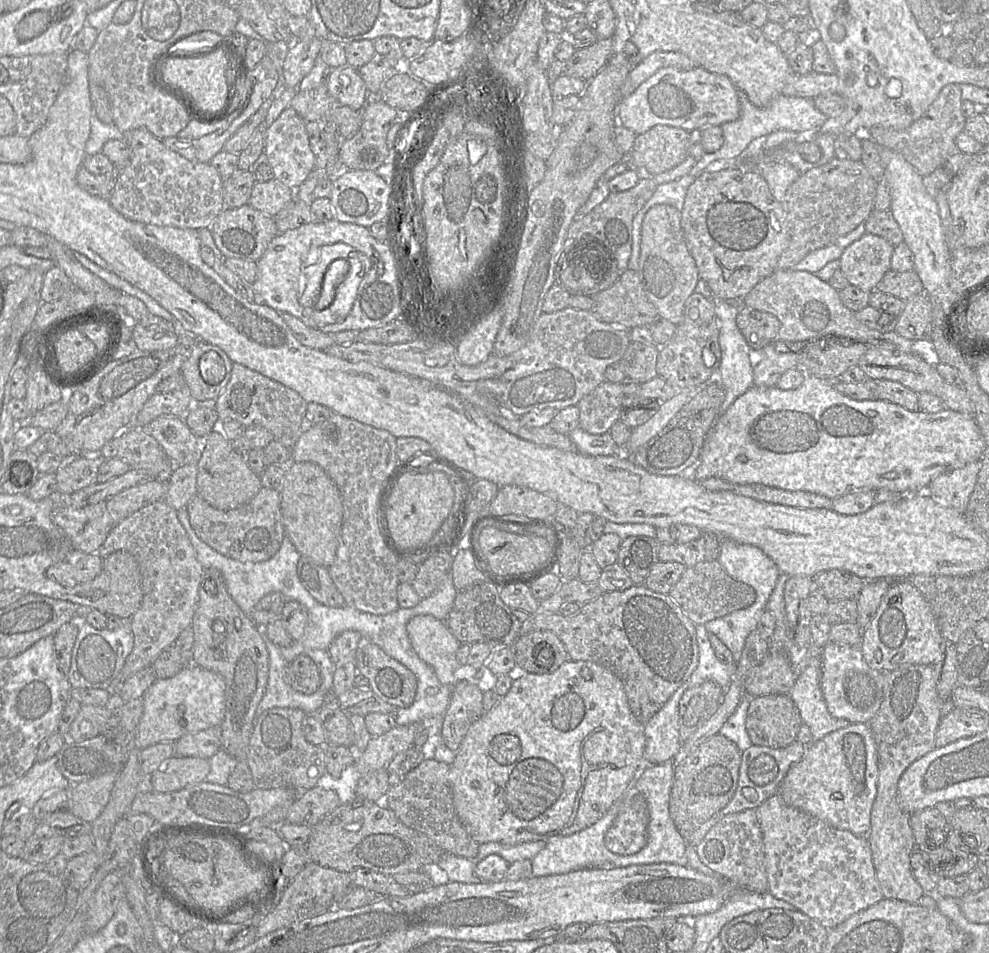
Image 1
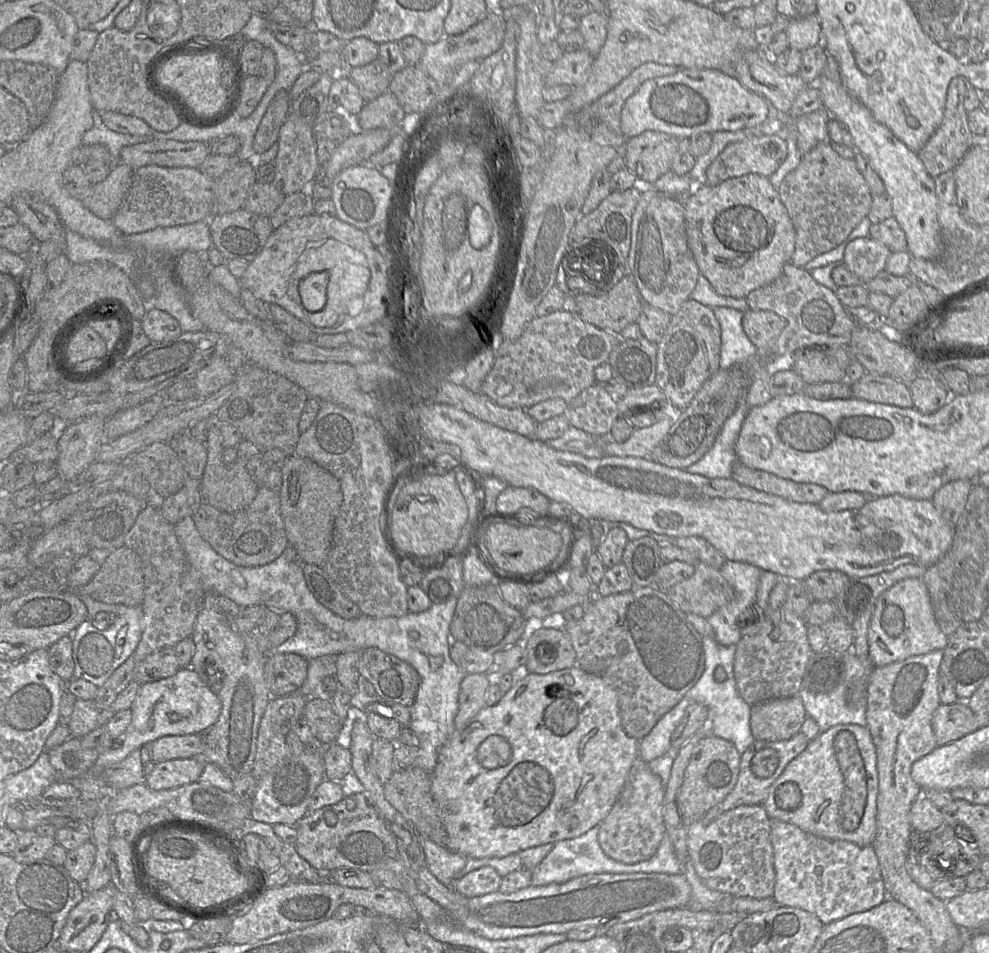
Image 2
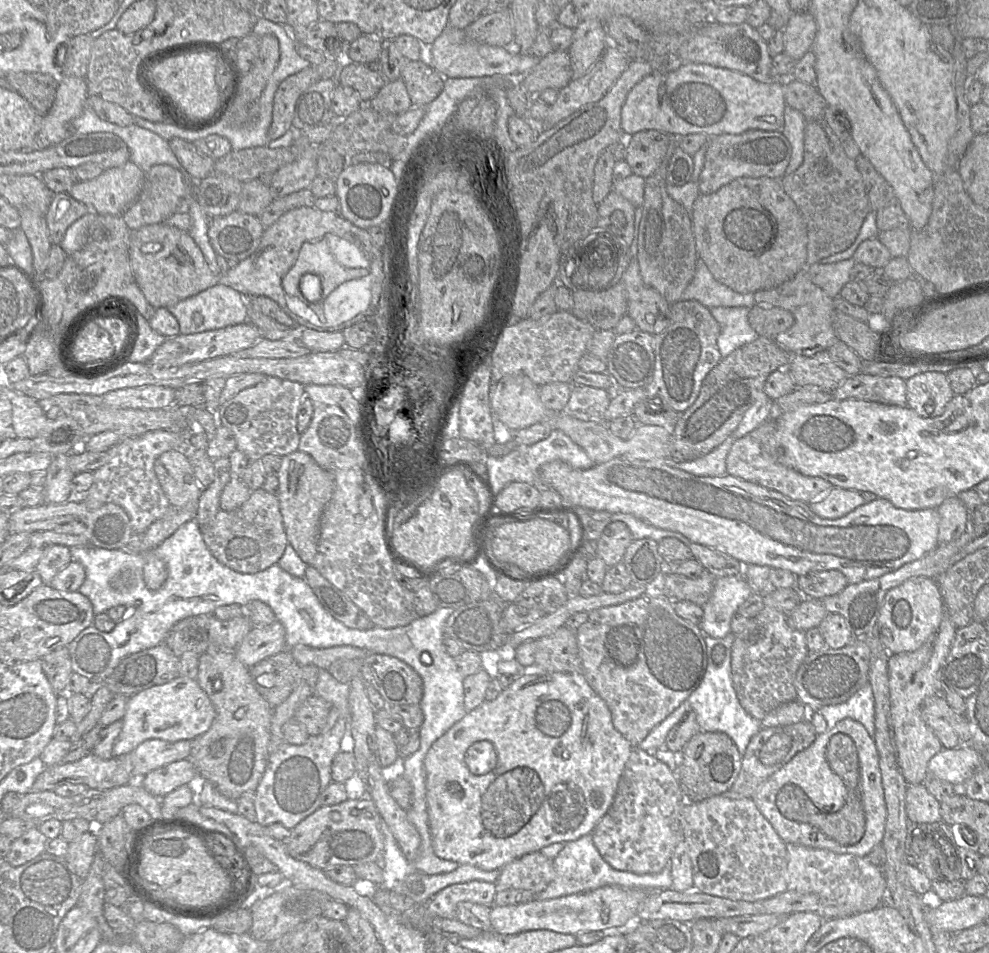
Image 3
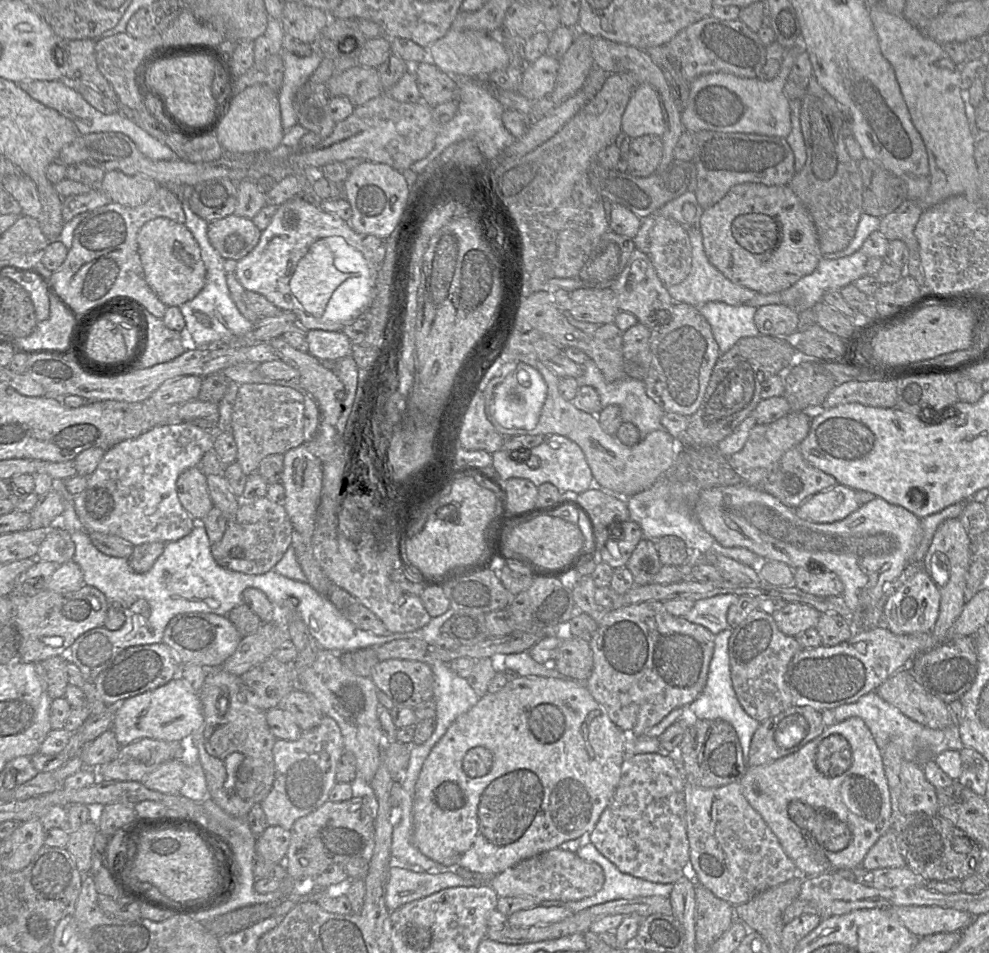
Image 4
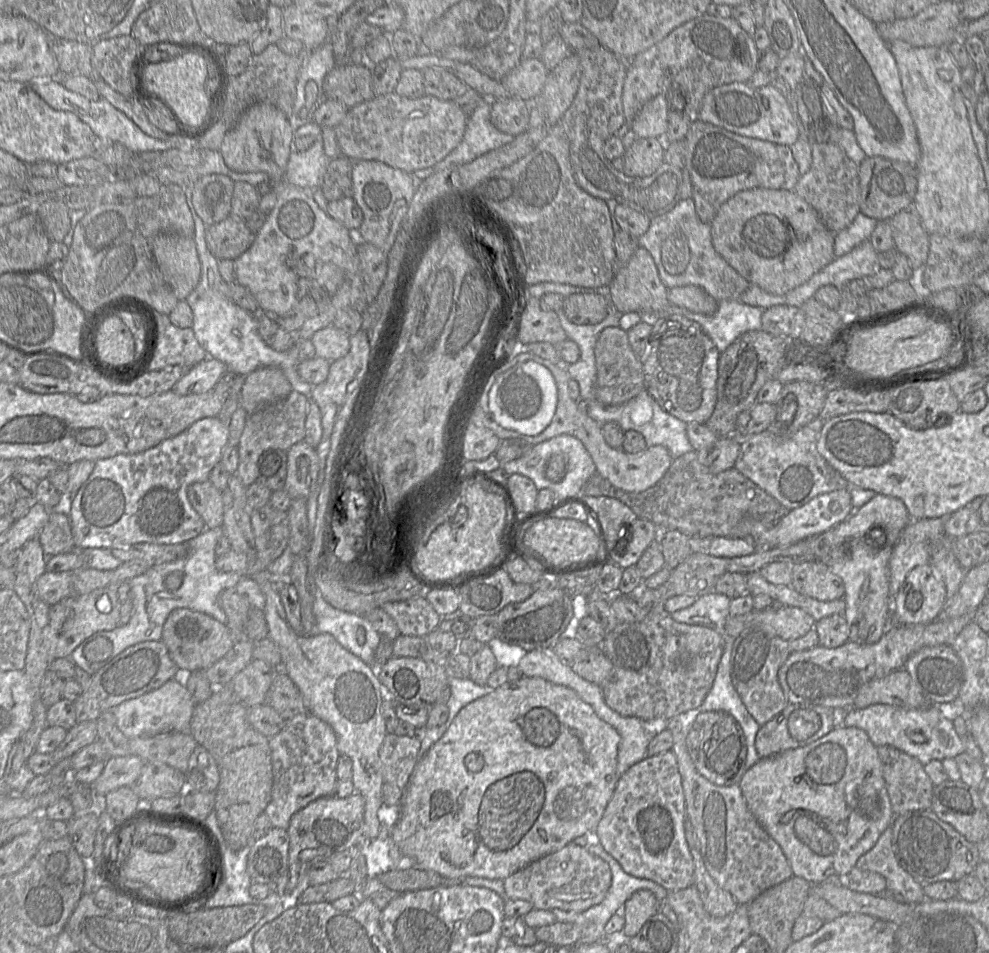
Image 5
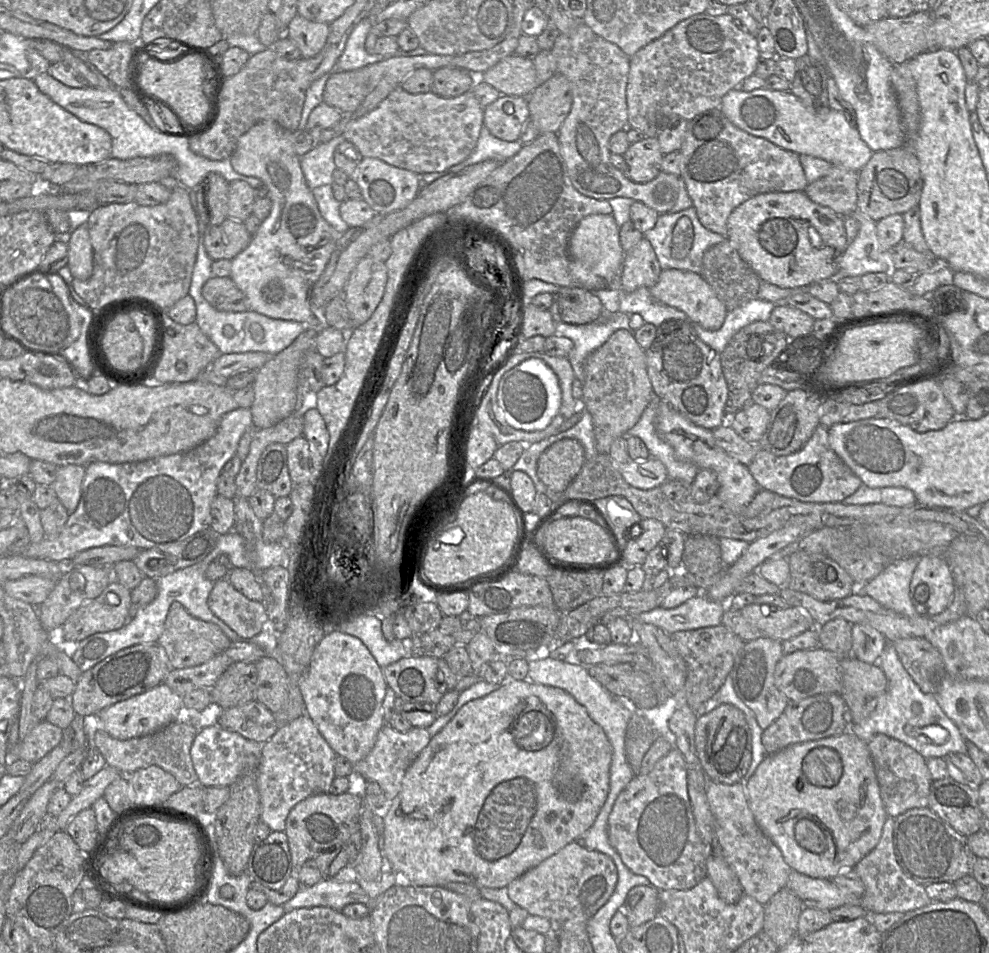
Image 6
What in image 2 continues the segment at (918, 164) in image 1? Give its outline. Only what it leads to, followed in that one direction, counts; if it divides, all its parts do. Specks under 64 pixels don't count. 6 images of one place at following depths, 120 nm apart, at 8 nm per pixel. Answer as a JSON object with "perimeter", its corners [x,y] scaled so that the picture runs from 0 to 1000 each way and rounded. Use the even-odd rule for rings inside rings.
{"perimeter":[[[967,80],[961,84],[951,130],[938,146],[933,155],[927,159],[936,179],[943,188],[950,183],[965,178],[983,153],[984,140],[982,140],[980,135],[978,118],[974,109],[975,100],[980,92],[982,92],[982,90],[979,84],[974,80]]]}

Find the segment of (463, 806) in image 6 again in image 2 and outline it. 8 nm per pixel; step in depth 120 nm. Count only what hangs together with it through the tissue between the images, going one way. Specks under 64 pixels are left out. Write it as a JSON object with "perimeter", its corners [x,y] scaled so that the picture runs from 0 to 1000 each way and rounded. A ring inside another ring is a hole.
{"perimeter":[[[583,698],[553,707],[534,706],[521,715],[503,739],[490,741],[468,763],[460,765],[444,788],[437,811],[436,833],[453,875],[453,891],[471,900],[508,900],[541,888],[585,878],[606,866],[617,852],[645,796],[646,776],[632,769],[628,759],[625,729],[610,712]]]}

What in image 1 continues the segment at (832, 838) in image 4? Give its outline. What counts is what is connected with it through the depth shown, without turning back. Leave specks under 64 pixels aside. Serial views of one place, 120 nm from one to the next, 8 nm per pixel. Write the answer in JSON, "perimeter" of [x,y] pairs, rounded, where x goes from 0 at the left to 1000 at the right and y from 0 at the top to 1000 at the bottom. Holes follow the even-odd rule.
{"perimeter":[[[862,759],[817,782],[812,795],[793,814],[786,833],[796,845],[844,869],[877,878],[887,818],[888,790],[882,766],[878,760]]]}

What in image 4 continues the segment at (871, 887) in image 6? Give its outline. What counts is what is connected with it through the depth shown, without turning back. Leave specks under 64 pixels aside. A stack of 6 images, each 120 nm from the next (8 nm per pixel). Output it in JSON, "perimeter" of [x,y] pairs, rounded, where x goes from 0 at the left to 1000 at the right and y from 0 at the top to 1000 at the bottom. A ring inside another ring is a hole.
{"perimeter":[[[900,870],[882,888],[871,906],[871,910],[876,913],[915,909],[917,907],[909,892],[907,874]]]}

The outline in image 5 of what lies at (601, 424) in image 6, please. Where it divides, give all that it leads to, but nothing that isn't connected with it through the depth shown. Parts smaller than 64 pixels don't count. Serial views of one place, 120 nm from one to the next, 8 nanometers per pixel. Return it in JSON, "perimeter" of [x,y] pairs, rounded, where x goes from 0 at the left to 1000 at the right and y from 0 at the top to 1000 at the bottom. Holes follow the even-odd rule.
{"perimeter":[[[613,343],[608,347],[601,365],[604,387],[602,417],[612,426],[633,423],[651,408],[650,381],[641,371],[634,347],[627,343]]]}

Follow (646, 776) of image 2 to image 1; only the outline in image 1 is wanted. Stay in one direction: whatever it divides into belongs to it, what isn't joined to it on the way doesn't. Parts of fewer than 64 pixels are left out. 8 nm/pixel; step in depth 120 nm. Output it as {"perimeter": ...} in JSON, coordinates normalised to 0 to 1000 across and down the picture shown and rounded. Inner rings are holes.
{"perimeter":[[[638,825],[628,848],[612,875],[612,887],[620,895],[640,897],[655,882],[656,850],[652,836]]]}

